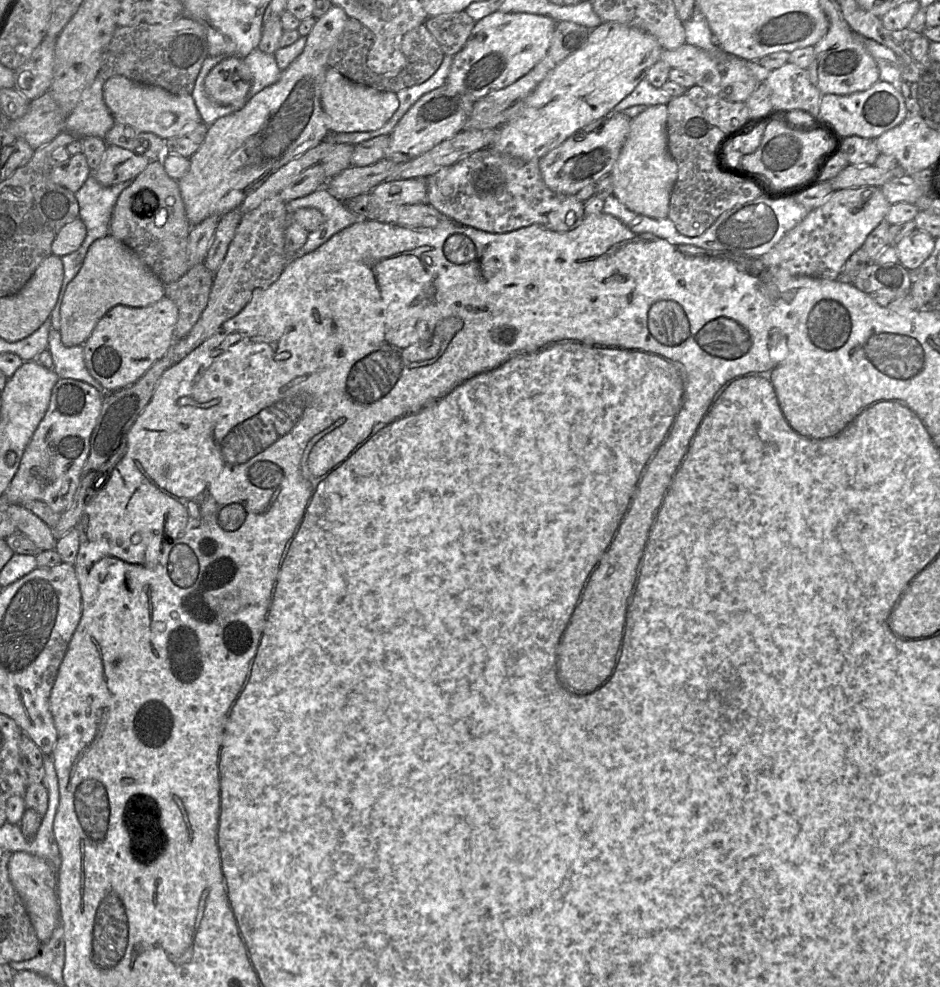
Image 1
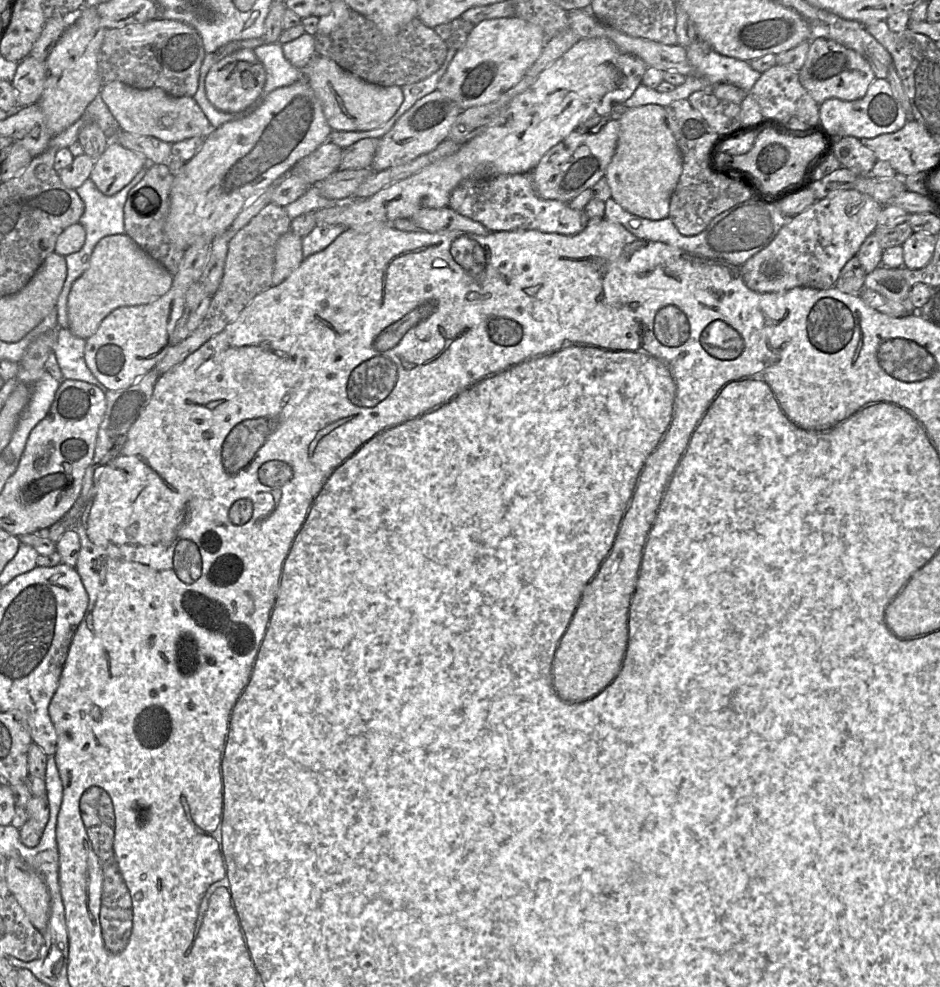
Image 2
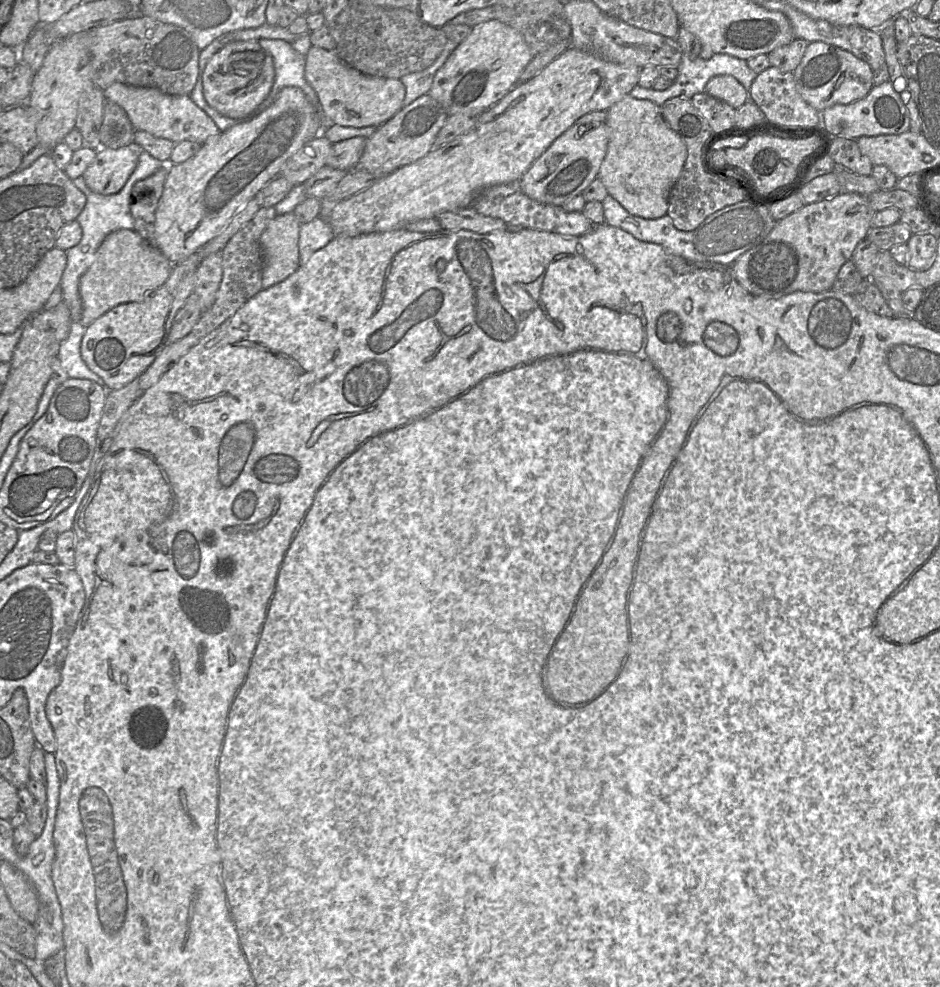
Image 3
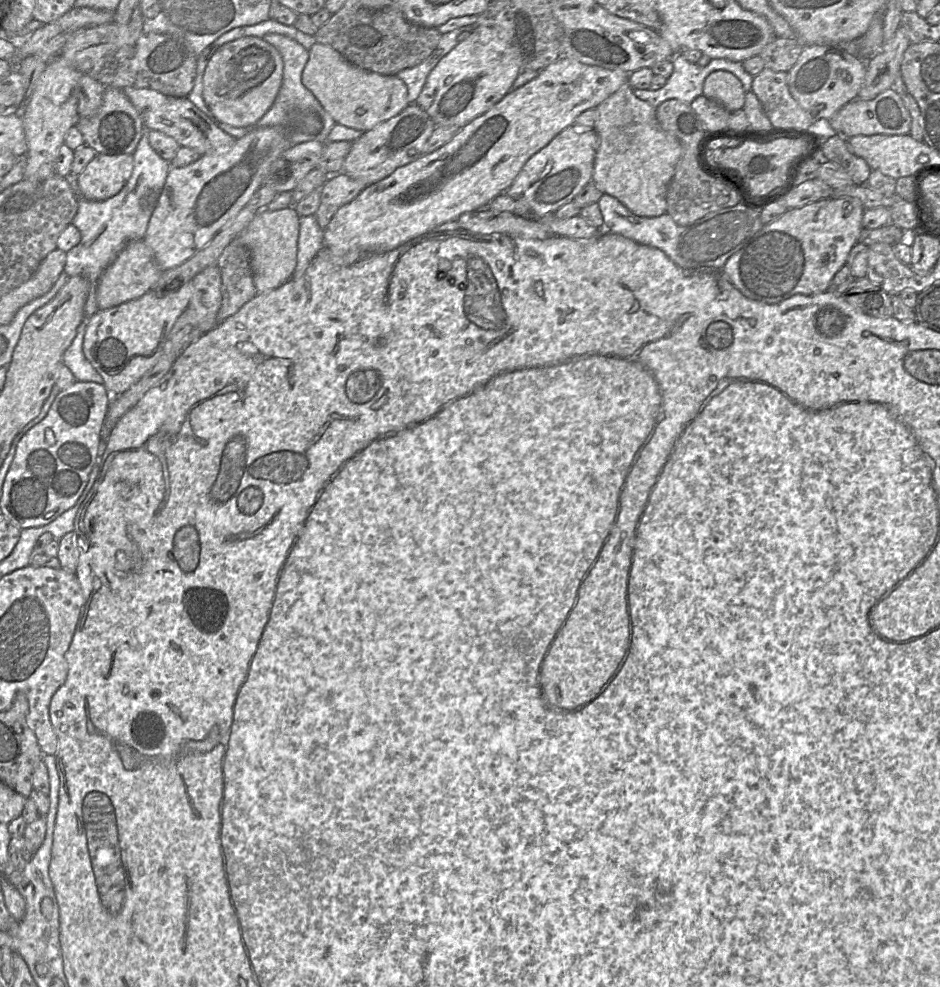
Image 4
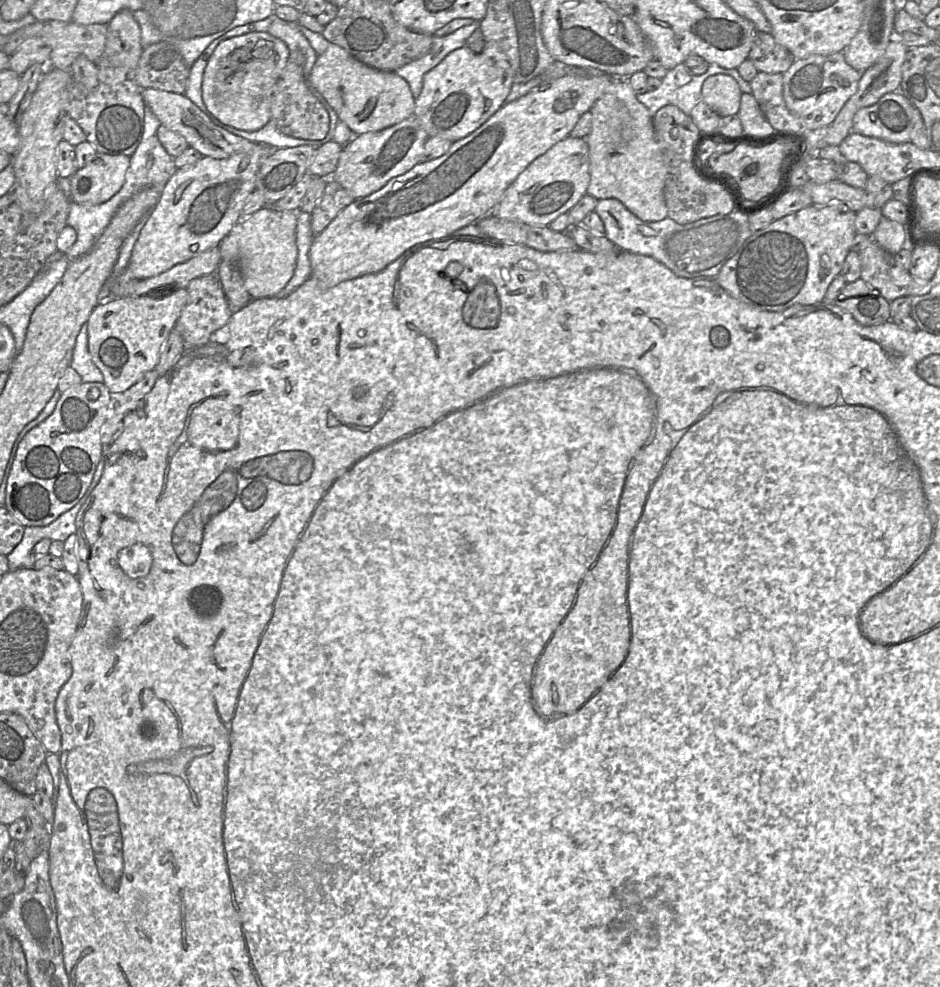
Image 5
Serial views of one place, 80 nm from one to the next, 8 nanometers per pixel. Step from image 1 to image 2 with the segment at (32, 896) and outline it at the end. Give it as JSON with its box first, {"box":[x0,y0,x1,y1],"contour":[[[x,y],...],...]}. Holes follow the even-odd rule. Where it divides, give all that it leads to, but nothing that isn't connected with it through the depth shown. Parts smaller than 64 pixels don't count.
{"box":[6,858,50,934],"contour":[[[8,858],[6,881],[30,922],[42,934],[50,916],[50,894],[44,880],[22,859]]]}

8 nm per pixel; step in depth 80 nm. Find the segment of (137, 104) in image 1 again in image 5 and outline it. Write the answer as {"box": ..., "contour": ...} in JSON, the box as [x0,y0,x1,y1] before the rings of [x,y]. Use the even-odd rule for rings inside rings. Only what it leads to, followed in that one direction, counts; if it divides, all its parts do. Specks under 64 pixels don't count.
{"box":[142,88,255,159],"contour":[[[148,88],[142,90],[142,97],[146,107],[155,114],[162,126],[183,136],[189,147],[197,150],[203,157],[225,159],[237,153],[249,152],[255,145],[217,126],[184,94]]]}

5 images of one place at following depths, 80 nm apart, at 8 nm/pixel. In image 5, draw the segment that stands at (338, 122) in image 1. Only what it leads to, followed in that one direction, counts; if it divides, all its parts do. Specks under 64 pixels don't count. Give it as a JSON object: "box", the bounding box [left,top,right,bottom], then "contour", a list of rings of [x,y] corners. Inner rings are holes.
{"box":[307,43,416,135],"contour":[[[332,43],[318,55],[307,81],[355,135],[379,131],[415,115],[416,98],[404,78],[393,71],[374,69]]]}

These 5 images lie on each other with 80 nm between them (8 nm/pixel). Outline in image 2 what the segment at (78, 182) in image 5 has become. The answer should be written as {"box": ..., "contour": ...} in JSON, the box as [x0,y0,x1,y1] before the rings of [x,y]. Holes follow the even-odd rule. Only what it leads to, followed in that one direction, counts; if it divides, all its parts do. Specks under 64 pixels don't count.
{"box":[90,141,149,195],"contour":[[[110,141],[94,163],[90,179],[105,195],[114,195],[125,187],[149,162],[147,158]]]}

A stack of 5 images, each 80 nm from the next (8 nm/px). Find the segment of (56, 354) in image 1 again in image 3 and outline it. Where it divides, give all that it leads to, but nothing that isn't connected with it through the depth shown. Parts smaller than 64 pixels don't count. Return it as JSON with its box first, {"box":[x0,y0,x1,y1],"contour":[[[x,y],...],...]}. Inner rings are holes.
{"box":[58,321,106,388],"contour":[[[72,321],[68,337],[61,343],[58,358],[69,377],[97,382],[106,388],[103,379],[89,369],[81,356],[81,343],[87,326]]]}

